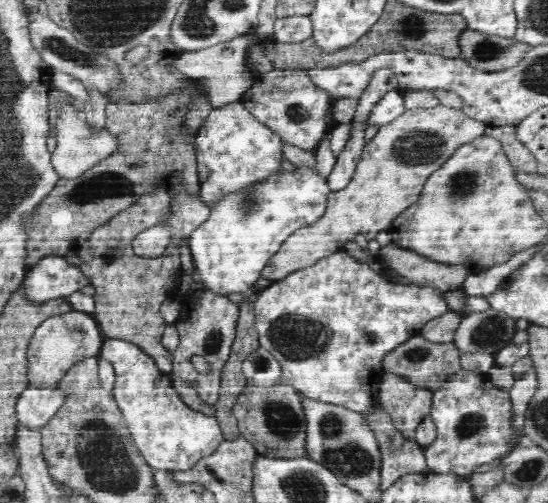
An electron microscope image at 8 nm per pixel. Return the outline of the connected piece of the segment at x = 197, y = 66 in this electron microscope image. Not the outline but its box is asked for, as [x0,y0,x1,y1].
[173,31,256,108]

